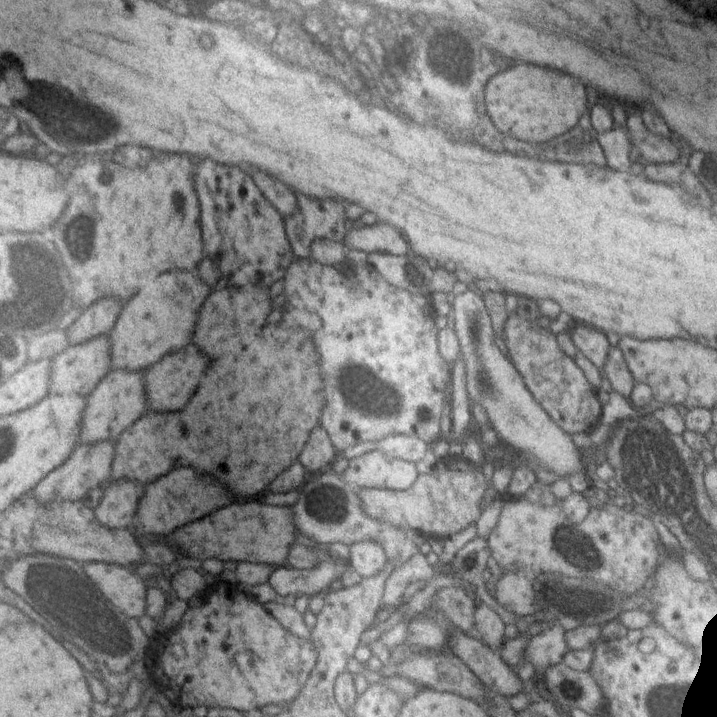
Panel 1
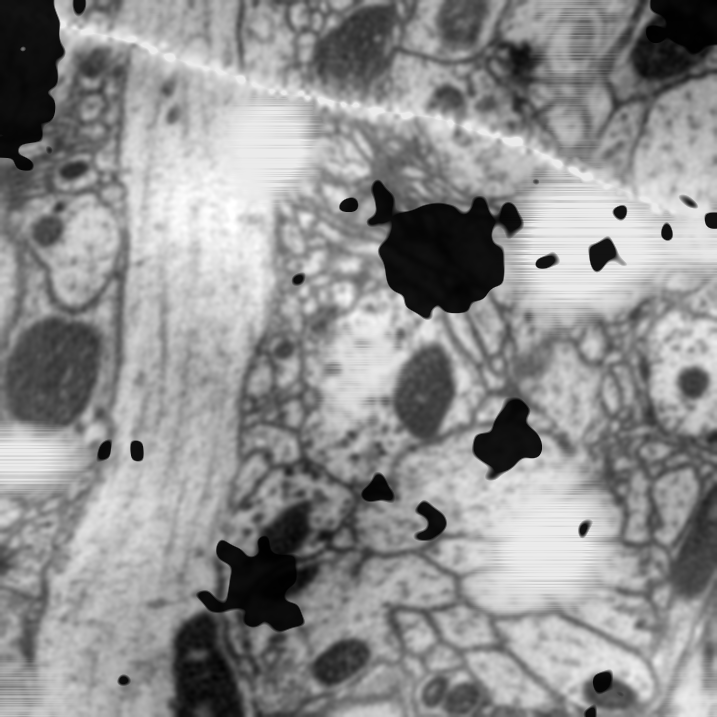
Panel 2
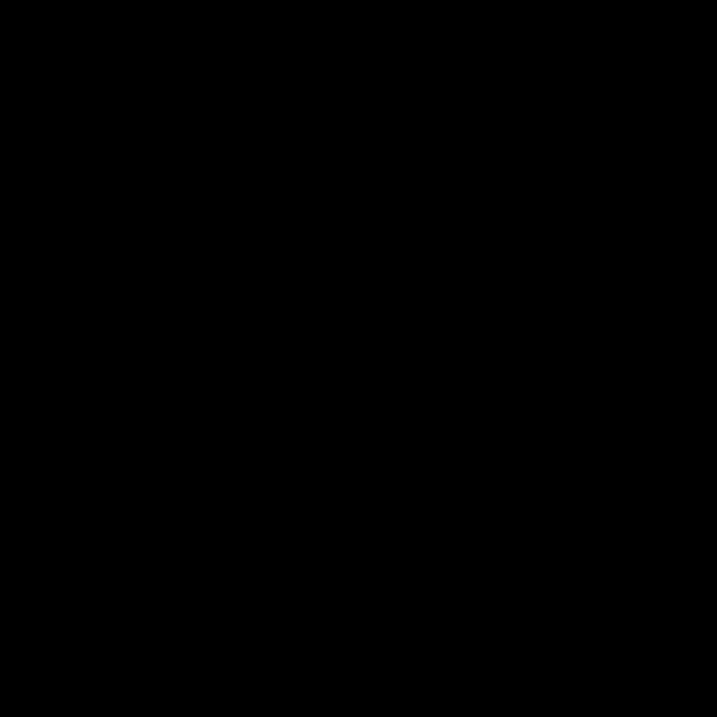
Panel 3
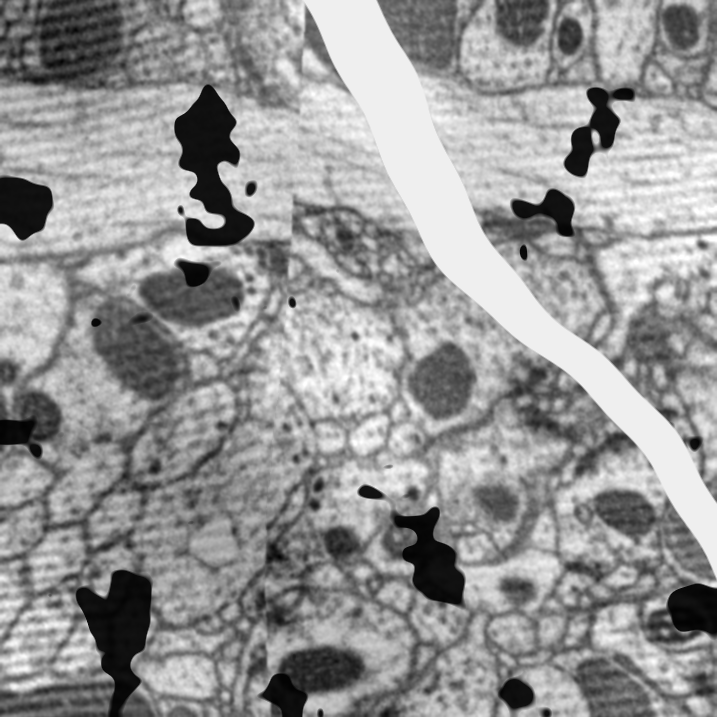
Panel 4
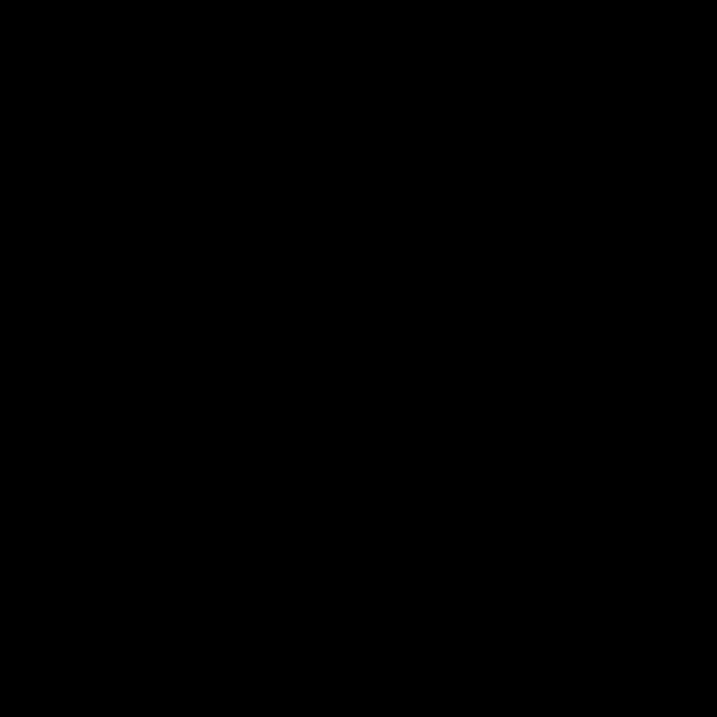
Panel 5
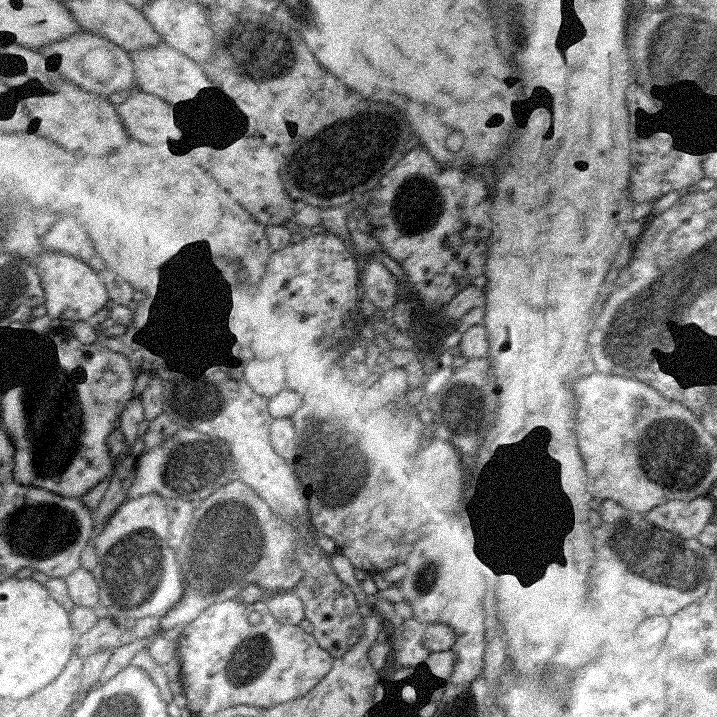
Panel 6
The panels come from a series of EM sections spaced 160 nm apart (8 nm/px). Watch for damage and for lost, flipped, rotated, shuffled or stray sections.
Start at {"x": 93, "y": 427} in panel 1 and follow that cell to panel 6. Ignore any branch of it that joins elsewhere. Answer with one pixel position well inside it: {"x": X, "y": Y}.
{"x": 95, "y": 66}

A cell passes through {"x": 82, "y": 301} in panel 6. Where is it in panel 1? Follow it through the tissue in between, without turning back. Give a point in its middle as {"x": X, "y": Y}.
{"x": 120, "y": 585}

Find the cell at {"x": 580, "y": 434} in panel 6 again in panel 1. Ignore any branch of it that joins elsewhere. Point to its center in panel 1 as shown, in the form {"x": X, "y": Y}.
{"x": 528, "y": 103}

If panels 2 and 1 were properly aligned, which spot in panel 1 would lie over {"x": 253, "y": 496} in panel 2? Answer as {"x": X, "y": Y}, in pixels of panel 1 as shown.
{"x": 272, "y": 211}

